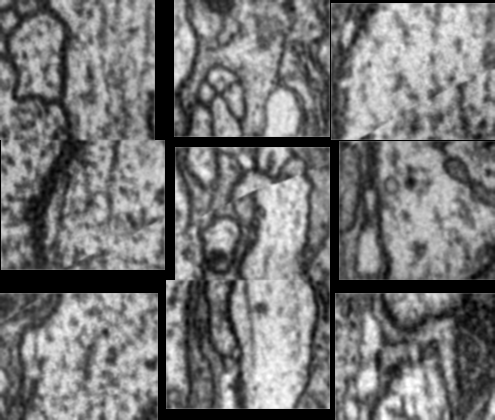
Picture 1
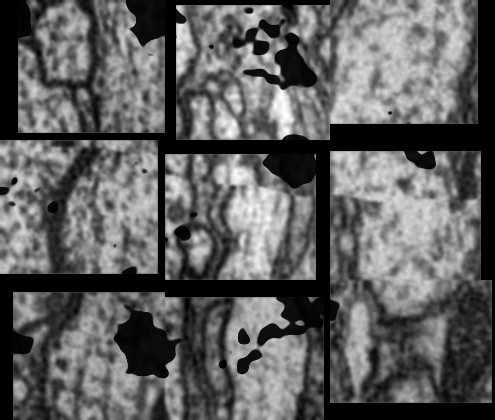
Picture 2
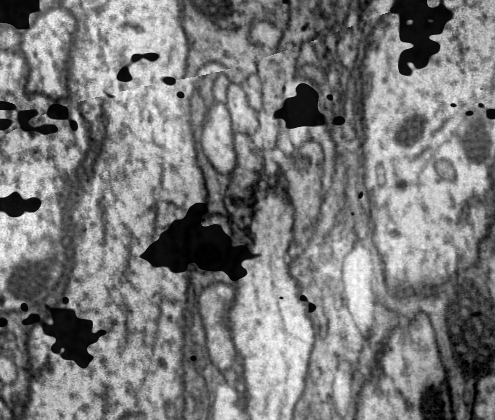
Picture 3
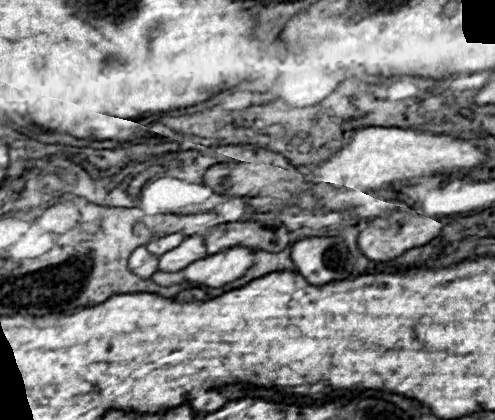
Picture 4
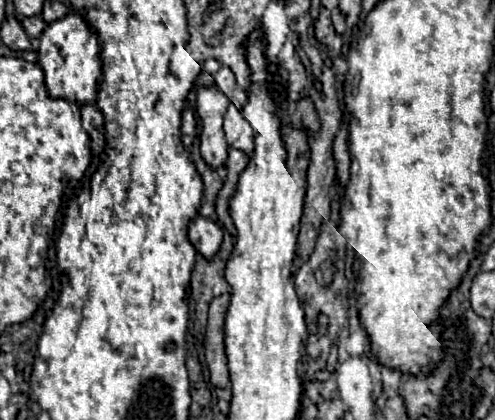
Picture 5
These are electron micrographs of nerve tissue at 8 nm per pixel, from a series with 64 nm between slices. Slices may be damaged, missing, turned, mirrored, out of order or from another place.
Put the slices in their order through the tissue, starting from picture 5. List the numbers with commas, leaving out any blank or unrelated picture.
5, 2, 1, 3, 4

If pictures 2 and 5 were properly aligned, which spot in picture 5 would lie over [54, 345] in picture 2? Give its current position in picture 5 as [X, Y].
[36, 343]

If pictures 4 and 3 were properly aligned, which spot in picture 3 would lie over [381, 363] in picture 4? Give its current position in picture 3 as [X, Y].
[96, 283]

